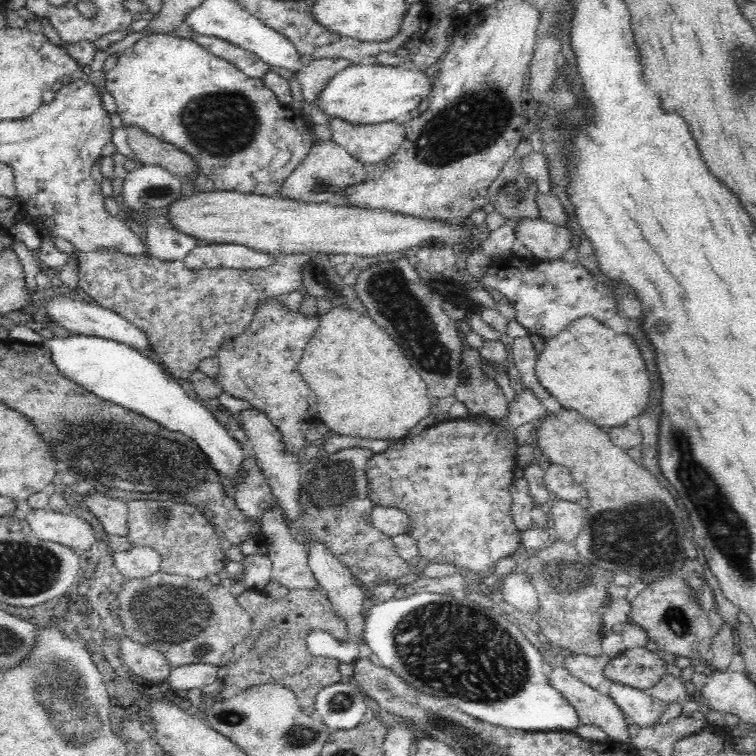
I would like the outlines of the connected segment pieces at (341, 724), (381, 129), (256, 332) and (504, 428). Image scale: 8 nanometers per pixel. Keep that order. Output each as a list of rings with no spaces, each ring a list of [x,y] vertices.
[[[350,679],[326,686],[314,701],[313,714],[330,730],[348,730],[358,726],[366,712],[364,693]]]
[[[331,117],[330,129],[333,141],[362,163],[382,163],[407,140],[403,121],[362,124]]]
[[[271,295],[270,298],[264,298],[258,302],[258,308],[254,310],[254,316],[246,330],[242,330],[236,338],[230,338],[224,342],[217,350],[219,360],[218,374],[212,376],[224,393],[236,398],[242,398],[250,402],[250,406],[258,409],[267,415],[267,418],[276,426],[278,436],[282,439],[282,447],[286,453],[290,453],[298,459],[302,448],[304,448],[304,432],[308,430],[311,422],[314,421],[308,413],[308,397],[310,396],[310,387],[303,379],[302,374],[297,370],[301,361],[304,349],[308,341],[317,331],[319,325],[318,314],[304,314],[301,310],[290,312],[283,305],[283,298]]]
[[[469,414],[467,417],[459,417],[447,419],[442,422],[435,422],[428,428],[424,428],[420,434],[415,437],[404,437],[395,443],[392,443],[385,451],[376,453],[368,461],[366,472],[369,482],[369,497],[378,506],[393,506],[394,508],[402,508],[406,510],[406,514],[410,516],[411,523],[408,535],[417,541],[419,547],[419,557],[424,556],[429,562],[438,562],[453,564],[459,569],[466,571],[471,577],[477,575],[485,575],[493,570],[496,562],[500,558],[510,556],[519,546],[518,532],[514,519],[511,515],[512,495],[511,488],[515,482],[514,471],[517,469],[518,444],[516,444],[516,436],[514,428],[510,425],[499,424],[499,420],[503,418],[490,418],[486,414]]]

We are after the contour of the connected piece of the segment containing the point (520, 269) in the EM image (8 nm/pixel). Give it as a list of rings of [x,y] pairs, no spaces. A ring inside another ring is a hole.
[[[519,256],[498,257],[493,260],[488,272],[480,280],[470,276],[467,269],[458,270],[458,272],[462,272],[462,280],[466,282],[466,286],[462,286],[462,282],[448,278],[448,275],[445,281],[442,279],[433,281],[431,278],[430,280],[420,278],[420,281],[426,285],[430,293],[438,295],[444,302],[462,306],[466,312],[478,309],[474,305],[470,306],[468,299],[470,286],[472,288],[494,288],[514,302],[515,320],[527,329],[528,334],[536,334],[546,340],[562,332],[576,318],[589,314],[603,322],[619,314],[614,290],[598,282],[584,265],[571,258],[542,261],[536,266],[529,266]]]

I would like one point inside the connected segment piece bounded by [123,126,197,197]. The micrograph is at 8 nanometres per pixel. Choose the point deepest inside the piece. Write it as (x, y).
(148, 149)

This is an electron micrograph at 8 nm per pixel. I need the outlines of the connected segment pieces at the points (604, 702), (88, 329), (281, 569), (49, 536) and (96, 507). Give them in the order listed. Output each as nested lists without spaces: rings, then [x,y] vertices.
[[[563,665],[558,667],[549,668],[550,685],[554,689],[560,691],[567,701],[574,706],[578,711],[582,724],[591,724],[594,726],[600,726],[604,732],[606,732],[610,740],[628,743],[630,735],[628,734],[628,723],[630,722],[627,716],[620,710],[620,707],[614,702],[609,695],[604,696],[600,694],[593,687],[588,686],[578,678],[574,677],[571,672]]]
[[[49,294],[49,296],[51,299],[46,299],[43,304],[45,312],[47,312],[57,324],[67,329],[70,334],[76,333],[84,336],[95,336],[108,340],[115,340],[131,346],[136,350],[152,348],[145,332],[142,332],[137,326],[134,326],[134,324],[122,318],[122,316],[116,314],[113,310],[100,305],[86,303],[82,300],[71,299],[69,296],[53,297],[51,294]]]
[[[272,496],[272,504],[264,510],[261,521],[261,532],[266,536],[267,555],[272,561],[272,580],[277,580],[288,589],[316,589],[319,582],[316,580],[309,563],[308,547],[294,539],[294,533],[286,527],[285,512],[279,500]]]
[[[34,508],[27,513],[25,519],[32,527],[33,533],[42,540],[65,544],[79,553],[94,544],[94,529],[75,514],[50,508]]]
[[[94,494],[86,498],[86,506],[96,514],[108,534],[127,536],[129,510],[124,500],[110,499],[110,496],[104,494]]]

